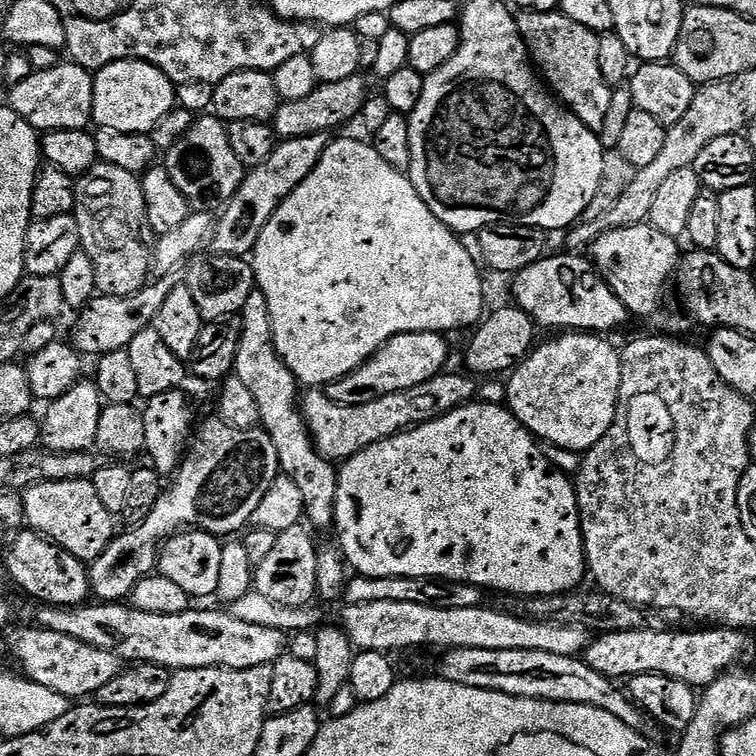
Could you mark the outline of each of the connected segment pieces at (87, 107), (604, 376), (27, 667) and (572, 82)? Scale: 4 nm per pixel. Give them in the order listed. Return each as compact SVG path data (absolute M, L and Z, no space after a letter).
M62 62L50 70L32 70L29 73L25 80L20 80L13 86L6 104L31 128L35 128L37 133L85 130L93 123L94 76L89 69L75 62Z
M572 330L557 336L560 336L557 340L548 340L544 345L541 343L533 347L507 377L506 407L509 412L516 415L517 422L528 429L537 441L545 445L553 444L556 448L565 448L568 452L583 454L595 446L598 438L602 438L602 434L606 434L606 430L610 430L614 422L622 378L620 352L608 341L611 339L600 334Z
M31 627L20 628L17 632L9 631L8 648L13 658L20 663L19 671L38 686L46 686L69 702L80 702L95 697L96 692L106 686L106 682L118 678L122 661L120 657L110 654L110 650L98 650L98 646L78 642L78 638L58 634L49 628Z
M557 10L555 12L523 12L516 16L520 37L528 48L531 63L538 69L543 83L558 97L561 104L573 112L594 133L606 122L606 113L614 106L613 85L602 78L598 66L600 36L579 25Z

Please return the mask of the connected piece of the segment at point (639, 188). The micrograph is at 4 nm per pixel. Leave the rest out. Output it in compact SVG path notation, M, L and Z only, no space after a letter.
M747 75L739 79L716 80L713 84L703 85L697 91L694 102L690 102L690 110L686 110L686 114L682 114L682 118L668 128L666 146L662 146L658 158L654 158L650 166L639 169L631 177L630 187L627 188L626 194L622 194L622 198L618 198L618 202L614 202L614 206L610 206L610 210L602 214L602 218L577 223L567 233L568 244L572 247L569 249L587 249L601 234L609 232L612 228L645 223L650 214L650 206L654 206L654 194L658 194L658 186L662 186L662 182L666 182L666 178L670 178L674 170L692 167L694 158L698 158L698 154L702 154L704 147L714 138L726 134L737 134L745 126L751 125L753 123L752 79L751 75Z

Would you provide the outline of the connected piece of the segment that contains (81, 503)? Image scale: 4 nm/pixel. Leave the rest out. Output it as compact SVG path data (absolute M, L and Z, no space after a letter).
M91 480L46 482L24 489L22 499L25 521L41 536L80 560L97 560L113 538L113 513L108 512L106 506L102 506L102 501L98 499L98 490L94 490Z

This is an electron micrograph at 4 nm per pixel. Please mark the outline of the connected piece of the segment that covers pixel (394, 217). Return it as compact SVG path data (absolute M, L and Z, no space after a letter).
M345 138L333 139L328 149L322 154L318 166L298 186L298 190L291 192L276 208L276 213L266 222L266 230L258 238L256 248L251 254L250 263L256 275L256 287L266 298L266 306L270 310L270 326L272 327L272 341L276 353L284 359L284 365L295 374L297 381L304 386L327 386L358 370L362 362L366 362L384 343L398 334L407 332L438 332L449 334L455 328L468 328L479 325L486 315L484 308L484 280L480 277L481 265L477 257L468 253L461 237L452 229L447 228L422 202L418 190L414 190L412 181L404 172L394 170L390 162L382 162L382 154L371 143L363 140Z

